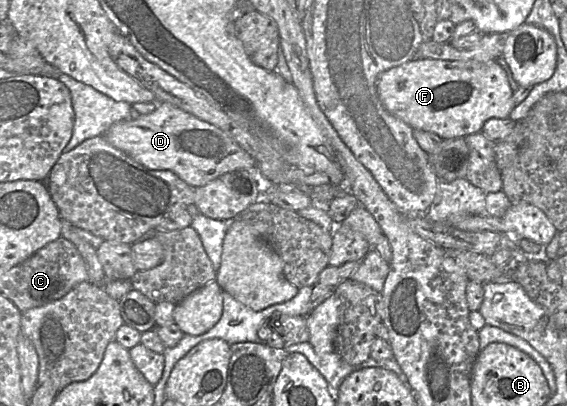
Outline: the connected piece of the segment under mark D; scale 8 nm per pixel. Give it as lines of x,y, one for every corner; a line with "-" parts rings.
167,102
152,113
113,124
104,136
146,168
171,171
194,188
228,172
256,170
255,160
224,131

